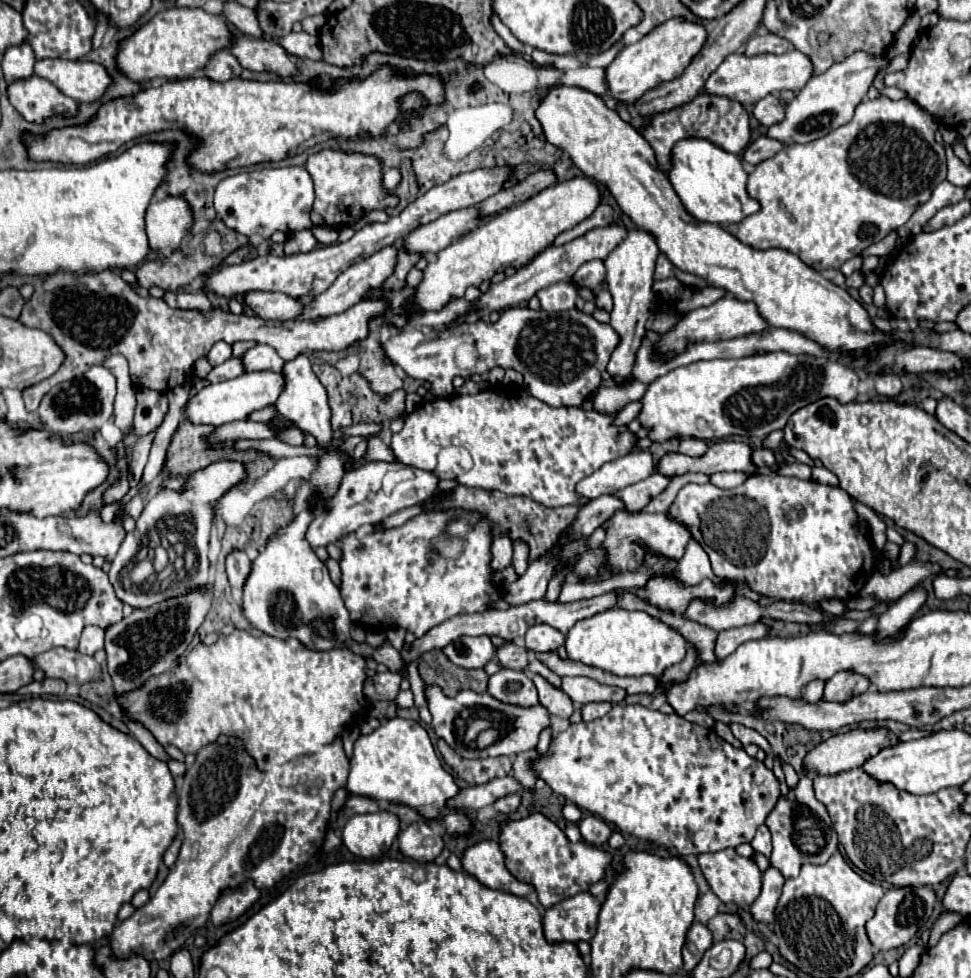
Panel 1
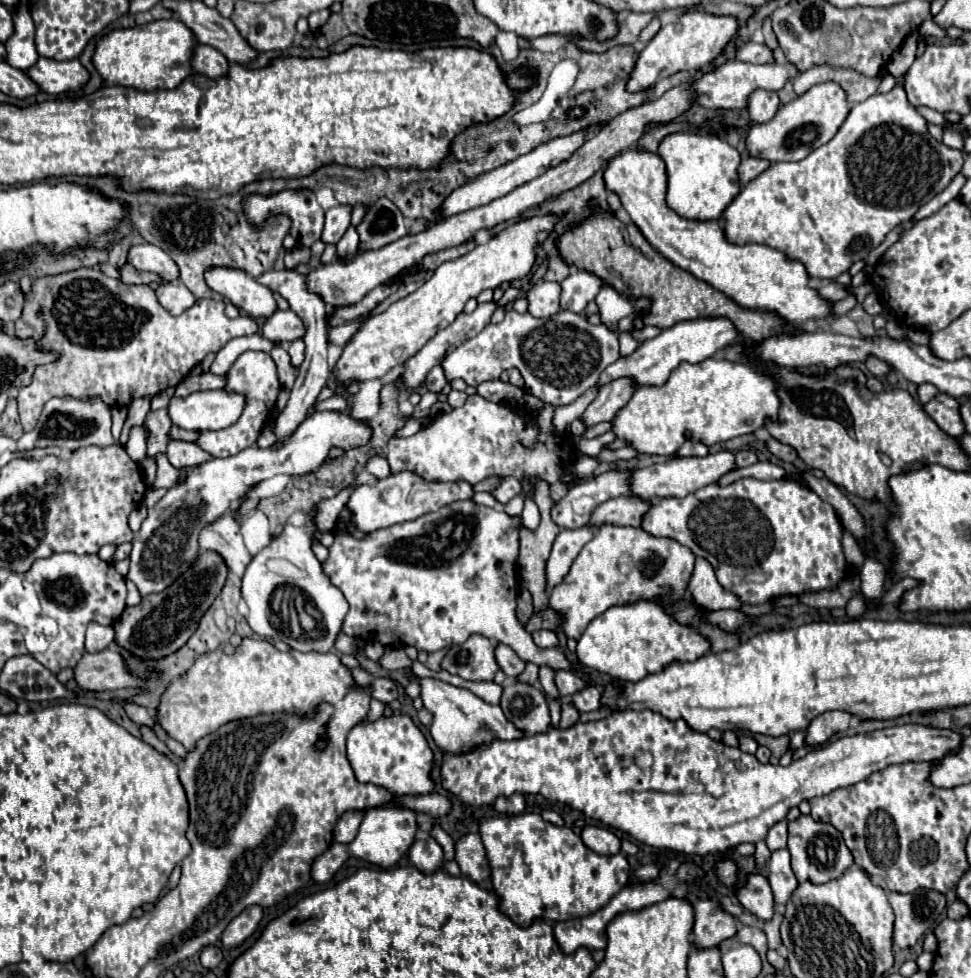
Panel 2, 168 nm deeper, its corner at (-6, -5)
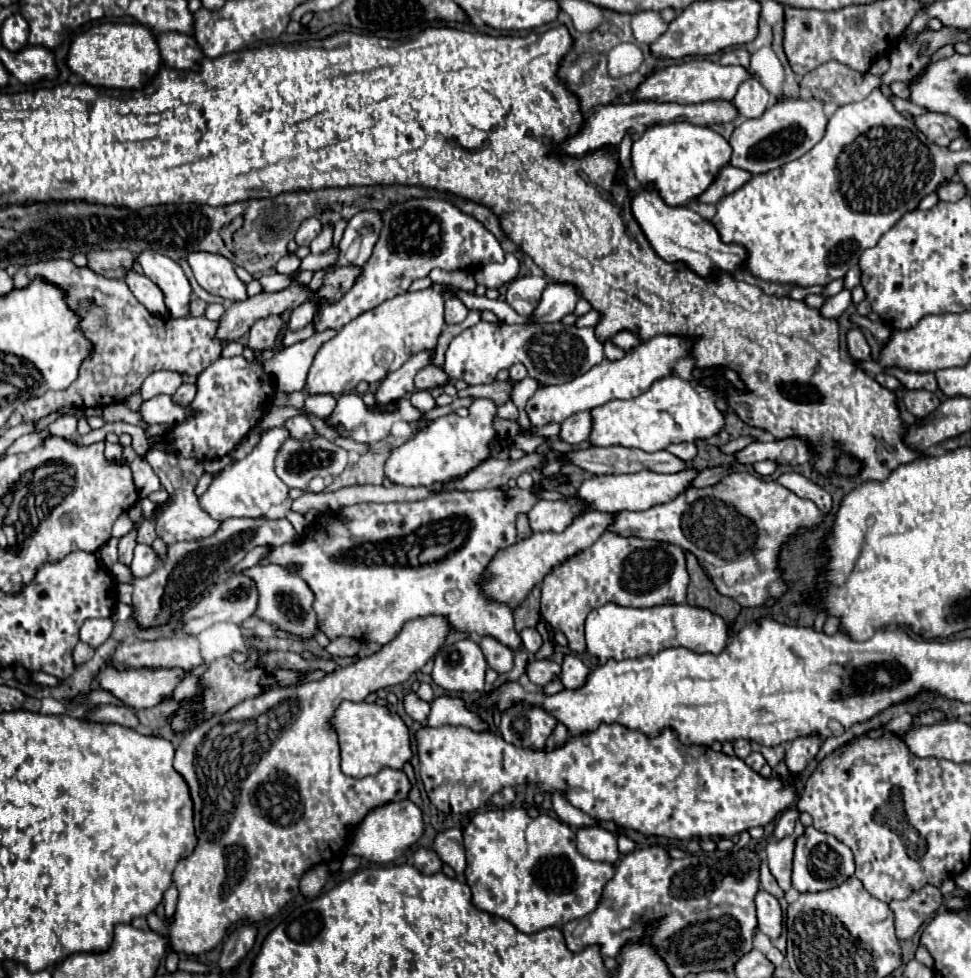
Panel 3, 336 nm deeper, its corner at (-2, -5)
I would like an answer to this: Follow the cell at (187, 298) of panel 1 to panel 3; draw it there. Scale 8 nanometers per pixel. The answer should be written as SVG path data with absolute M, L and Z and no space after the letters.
M132 271L132 273L128 273L126 283L132 289L132 293L136 295L136 299L140 299L140 303L144 303L148 307L148 311L152 311L154 315L160 315L160 317L164 317L168 313L162 289L156 283L152 283L148 277Z

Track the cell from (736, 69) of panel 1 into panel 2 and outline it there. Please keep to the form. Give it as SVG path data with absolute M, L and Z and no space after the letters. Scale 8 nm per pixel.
M726 61L724 65L712 69L710 73L704 73L700 79L696 79L692 83L692 91L696 95L696 103L706 109L742 109L742 107L746 107L746 101L752 91L756 91L756 89L778 91L796 73L798 73L796 67L788 61L786 63L766 63L766 65Z

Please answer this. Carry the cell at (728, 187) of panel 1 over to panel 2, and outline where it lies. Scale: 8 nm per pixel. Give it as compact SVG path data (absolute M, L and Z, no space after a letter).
M672 133L660 141L658 155L666 163L668 173L666 195L668 207L686 219L698 221L722 219L724 209L732 203L732 199L740 191L736 175L740 165L740 153L718 135Z

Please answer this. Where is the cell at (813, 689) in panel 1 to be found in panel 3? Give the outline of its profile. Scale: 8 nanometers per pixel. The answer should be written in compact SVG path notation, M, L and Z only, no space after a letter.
M798 821L796 823L798 829L792 837L788 839L782 839L782 841L770 841L766 845L766 857L768 857L768 867L770 867L770 873L774 875L774 879L778 881L780 889L784 893L788 893L792 889L790 885L790 875L792 875L792 855L794 855L794 841L796 841L796 835L802 833L802 823Z

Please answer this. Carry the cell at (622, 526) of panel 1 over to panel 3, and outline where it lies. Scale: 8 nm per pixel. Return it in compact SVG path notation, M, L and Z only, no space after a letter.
M606 531L592 547L578 551L576 555L568 557L560 565L556 565L542 581L542 617L554 629L566 635L568 647L572 651L584 653L584 619L586 615L602 607L606 603L616 603L624 607L656 607L664 603L684 603L686 601L686 585L688 585L688 571L686 571L686 557L678 545L660 543L660 541L646 541L640 537L622 537L618 533Z

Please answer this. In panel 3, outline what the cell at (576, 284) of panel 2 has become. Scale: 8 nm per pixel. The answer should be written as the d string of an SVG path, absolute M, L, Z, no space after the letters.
M552 281L540 299L540 307L534 311L534 319L560 321L564 315L574 311L578 301L580 301L580 295L574 285Z

